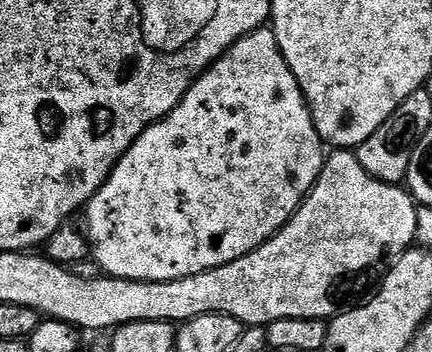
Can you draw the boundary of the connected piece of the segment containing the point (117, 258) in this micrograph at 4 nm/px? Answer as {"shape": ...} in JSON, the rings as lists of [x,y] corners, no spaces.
{"shape":[[[263,25],[252,34],[236,41],[224,54],[205,71],[188,89],[185,97],[159,123],[154,123],[124,153],[124,157],[114,167],[97,193],[84,208],[86,223],[84,234],[88,244],[92,263],[99,267],[103,276],[111,279],[127,279],[128,281],[176,281],[177,279],[193,279],[196,273],[216,271],[220,265],[237,263],[248,253],[252,253],[260,245],[264,245],[282,226],[298,212],[298,206],[306,200],[314,183],[320,177],[324,162],[324,144],[310,116],[310,106],[302,96],[300,85],[288,69],[288,61],[280,53],[280,45],[276,41],[273,30]]]}

